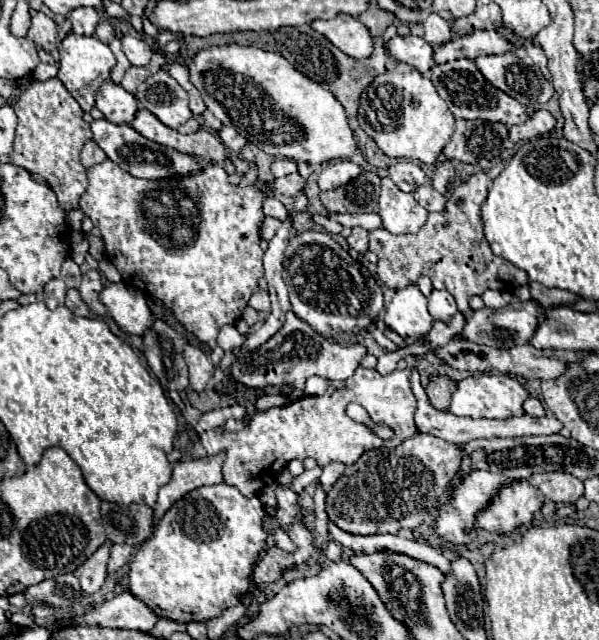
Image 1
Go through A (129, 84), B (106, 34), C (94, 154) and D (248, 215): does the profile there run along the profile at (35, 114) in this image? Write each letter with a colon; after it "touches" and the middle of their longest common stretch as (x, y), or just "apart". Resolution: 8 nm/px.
A: apart
B: apart
C: touches (80, 151)
D: touches (85, 188)

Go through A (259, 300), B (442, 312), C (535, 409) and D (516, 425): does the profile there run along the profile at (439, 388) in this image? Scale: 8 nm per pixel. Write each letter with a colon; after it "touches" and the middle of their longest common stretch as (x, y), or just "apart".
A: apart
B: apart
C: apart
D: touches (432, 403)

